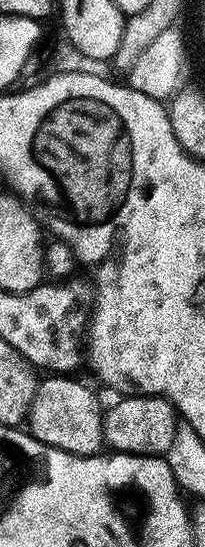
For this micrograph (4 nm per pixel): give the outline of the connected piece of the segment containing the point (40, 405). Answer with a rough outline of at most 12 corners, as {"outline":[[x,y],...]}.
{"outline":[[64,373],[36,384],[26,427],[48,447],[98,455],[104,412]]}

